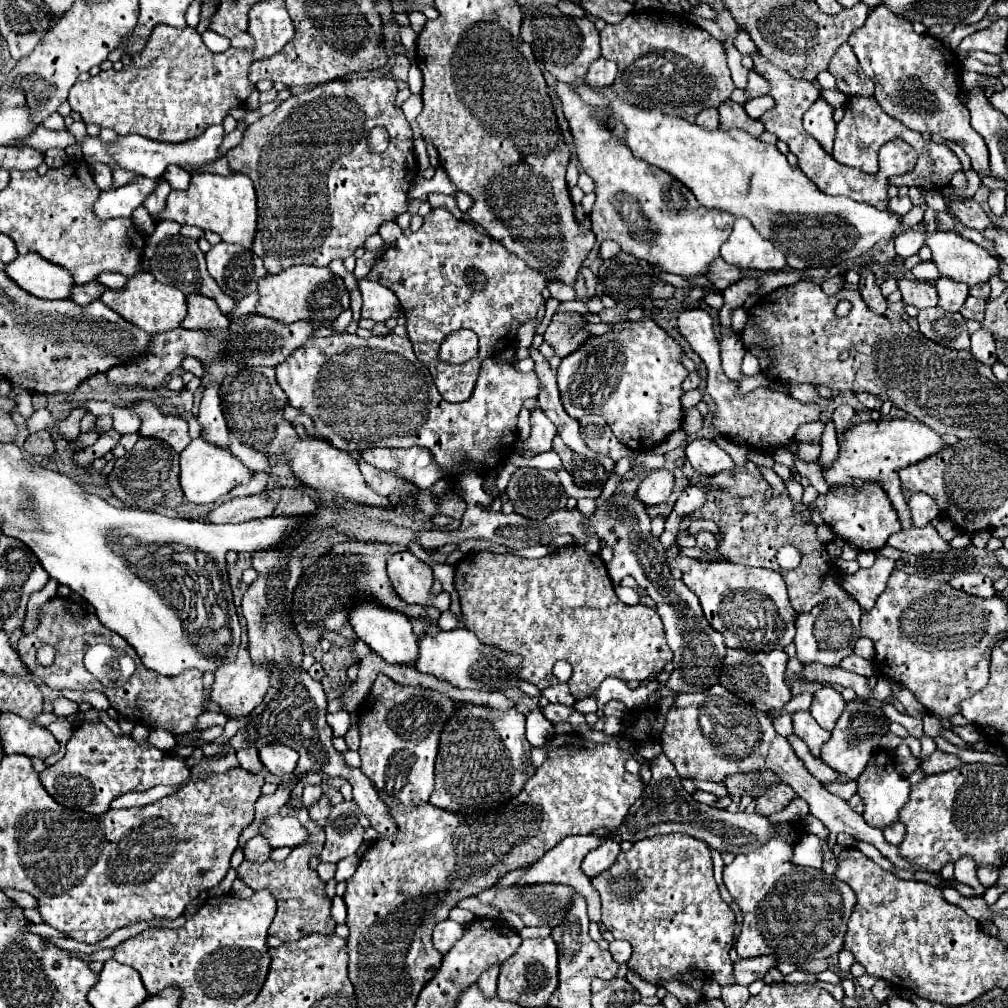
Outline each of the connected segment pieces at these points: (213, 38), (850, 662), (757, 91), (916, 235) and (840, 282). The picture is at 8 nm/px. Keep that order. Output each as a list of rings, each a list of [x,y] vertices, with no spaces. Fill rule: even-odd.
[[[204,31],[204,43],[208,43],[208,47],[214,51],[214,53],[222,53],[226,49],[230,49],[230,39],[224,39],[224,37],[218,37],[214,31]]]
[[[848,655],[848,657],[844,657],[842,661],[840,661],[840,667],[842,669],[846,669],[846,671],[852,671],[852,673],[858,673],[858,675],[864,675],[864,677],[870,677],[870,675],[874,675],[876,673],[876,669],[874,669],[874,665],[872,665],[872,661],[866,661],[866,659],[862,659],[862,657],[858,657],[858,655]]]
[[[750,71],[750,77],[748,77],[748,89],[746,89],[746,91],[750,93],[750,97],[768,95],[768,91],[770,91],[770,83],[768,83],[762,75],[758,75],[756,71]]]
[[[914,227],[908,233],[898,235],[894,239],[894,243],[896,243],[896,255],[900,255],[902,259],[906,259],[910,255],[916,255],[918,249],[924,245],[924,235],[926,235],[926,227]]]
[[[830,277],[830,279],[826,279],[822,285],[822,291],[826,293],[826,295],[836,295],[842,287],[844,287],[844,277]]]

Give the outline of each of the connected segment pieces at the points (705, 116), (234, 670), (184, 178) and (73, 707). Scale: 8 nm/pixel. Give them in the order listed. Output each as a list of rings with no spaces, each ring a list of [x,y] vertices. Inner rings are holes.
[[[708,109],[708,111],[702,111],[698,117],[696,117],[696,125],[700,125],[702,129],[716,129],[718,127],[718,111],[716,109]]]
[[[240,647],[236,661],[228,663],[228,667],[220,667],[220,671],[216,671],[216,679],[210,689],[210,701],[214,701],[228,719],[238,719],[238,717],[248,715],[264,699],[264,695],[268,691],[268,683],[270,683],[268,669],[252,667],[248,649]]]
[[[178,165],[166,167],[166,171],[164,171],[162,177],[164,177],[174,189],[180,189],[180,191],[184,191],[184,189],[188,187],[188,183],[190,183],[190,173],[188,173],[186,169],[178,167]]]
[[[60,697],[54,702],[53,713],[58,716],[67,717],[79,713],[79,706],[65,697]]]

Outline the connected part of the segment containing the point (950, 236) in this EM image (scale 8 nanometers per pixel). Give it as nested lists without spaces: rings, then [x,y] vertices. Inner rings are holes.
[[[942,231],[928,233],[926,245],[932,249],[932,263],[936,263],[942,277],[950,277],[950,279],[956,279],[960,283],[968,283],[970,287],[974,287],[978,283],[990,281],[994,275],[1000,273],[1000,259],[996,255],[990,255],[980,245],[976,245],[956,233],[942,233]]]

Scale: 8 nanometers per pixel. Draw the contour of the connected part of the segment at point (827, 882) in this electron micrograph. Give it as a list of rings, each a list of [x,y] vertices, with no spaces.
[[[778,835],[750,855],[736,855],[736,859],[724,867],[724,885],[728,887],[734,903],[744,913],[742,933],[736,943],[738,959],[774,955],[782,963],[802,965],[812,959],[826,959],[834,953],[840,953],[844,947],[846,925],[856,905],[856,893],[836,875],[828,877],[826,873],[798,873],[800,867],[790,863],[794,843],[796,841],[788,841]]]

